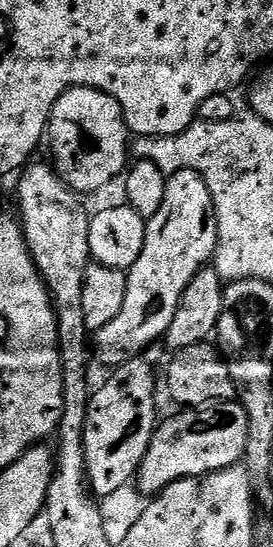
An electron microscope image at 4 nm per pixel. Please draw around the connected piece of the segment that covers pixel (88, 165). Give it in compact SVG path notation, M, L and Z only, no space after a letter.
M69 89L50 112L48 145L54 148L52 164L65 185L75 193L87 195L110 185L127 168L128 130L120 103L99 89Z

